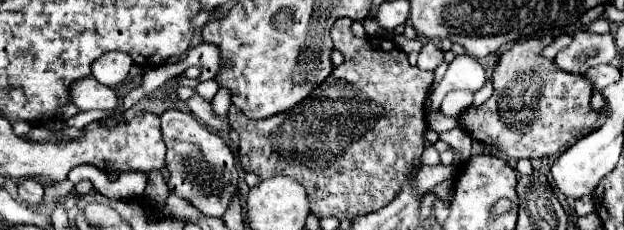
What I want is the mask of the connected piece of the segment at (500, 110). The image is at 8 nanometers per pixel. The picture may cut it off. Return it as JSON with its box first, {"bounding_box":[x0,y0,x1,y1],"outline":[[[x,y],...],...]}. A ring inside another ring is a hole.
{"bounding_box":[460,37,602,159],"outline":[[[552,37],[542,39],[524,39],[516,41],[494,65],[494,93],[480,107],[468,107],[460,115],[462,129],[486,147],[502,151],[502,155],[510,159],[540,159],[550,155],[560,155],[566,147],[570,147],[578,137],[592,131],[602,117],[602,113],[590,107],[592,83],[586,77],[570,77],[570,73],[562,73],[554,61],[546,61],[540,57],[540,51],[552,41]]]}

